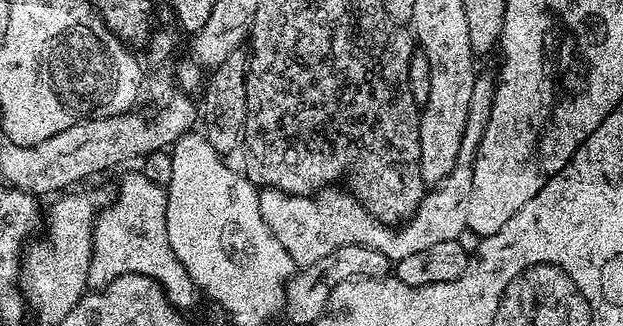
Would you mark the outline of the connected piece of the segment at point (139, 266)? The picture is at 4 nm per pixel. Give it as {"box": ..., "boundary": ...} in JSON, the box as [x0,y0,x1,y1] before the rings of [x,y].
{"box":[88,176,194,308],"boundary":[[[137,176],[128,178],[120,186],[120,195],[113,206],[107,205],[101,209],[92,228],[92,263],[88,268],[88,285],[92,288],[109,286],[118,276],[123,274],[145,274],[148,278],[155,278],[164,288],[168,301],[177,308],[188,306],[192,302],[194,287],[188,279],[188,274],[182,264],[174,256],[168,243],[166,234],[166,204],[168,195],[165,187],[156,185],[149,178]]]}

